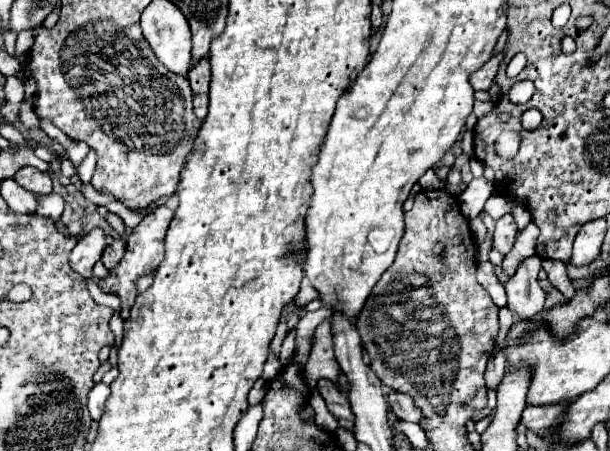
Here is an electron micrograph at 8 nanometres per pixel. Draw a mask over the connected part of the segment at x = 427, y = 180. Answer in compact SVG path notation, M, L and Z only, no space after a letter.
M432 168L424 172L424 176L418 180L418 184L420 184L424 190L438 190L438 188L442 188L442 184L440 184L440 180L438 180L438 176L434 174Z

